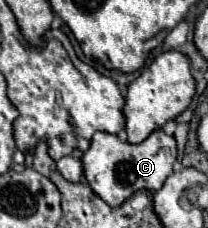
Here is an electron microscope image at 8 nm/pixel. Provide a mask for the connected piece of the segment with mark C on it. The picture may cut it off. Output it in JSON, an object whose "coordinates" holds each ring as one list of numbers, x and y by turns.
{"coordinates":[[155,130,141,144,121,142,113,134,95,132,91,138,89,150,83,154,83,180,103,198,109,206,121,206,137,190,157,192,167,176,171,174,173,162,177,160,177,148,173,136,167,136,163,130]]}

